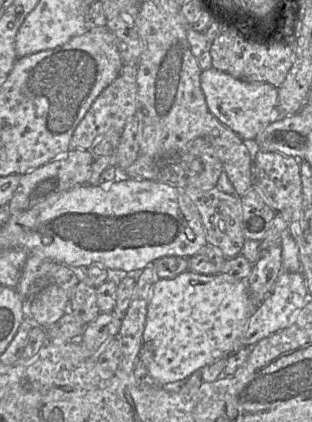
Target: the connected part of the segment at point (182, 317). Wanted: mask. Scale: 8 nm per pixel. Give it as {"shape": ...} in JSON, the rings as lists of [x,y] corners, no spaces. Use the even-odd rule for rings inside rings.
{"shape":[[[186,270],[173,279],[159,279],[151,291],[139,359],[156,384],[167,385],[187,380],[197,370],[234,351],[234,343],[244,333],[257,305],[248,292],[246,282],[231,275],[204,275]]]}

